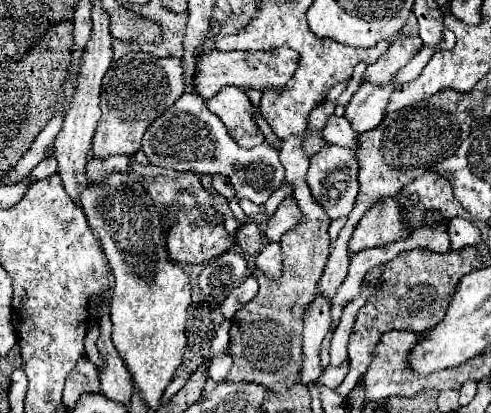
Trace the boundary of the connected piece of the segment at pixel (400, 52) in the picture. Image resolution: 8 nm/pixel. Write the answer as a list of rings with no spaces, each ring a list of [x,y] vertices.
[[[418,35],[392,41],[388,51],[382,53],[376,63],[368,65],[368,69],[364,71],[364,81],[370,81],[374,85],[386,85],[392,75],[402,69],[410,61],[410,57],[414,57],[414,53],[418,53],[418,49],[422,49],[422,39]]]

